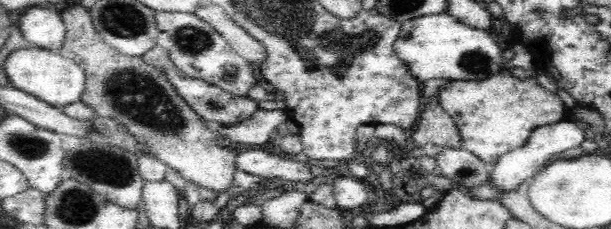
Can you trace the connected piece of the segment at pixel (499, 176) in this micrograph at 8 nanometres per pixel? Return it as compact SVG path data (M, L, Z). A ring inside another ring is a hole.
M564 122L543 125L543 127L539 127L531 133L531 136L527 139L527 144L521 145L519 149L514 149L514 151L506 153L506 155L501 156L497 160L497 163L490 168L491 172L488 176L488 182L499 193L517 191L518 185L524 181L530 181L536 172L543 167L543 164L553 157L555 153L561 153L562 151L567 151L567 149L573 149L573 147L579 147L583 141L585 141L583 130L574 123Z

